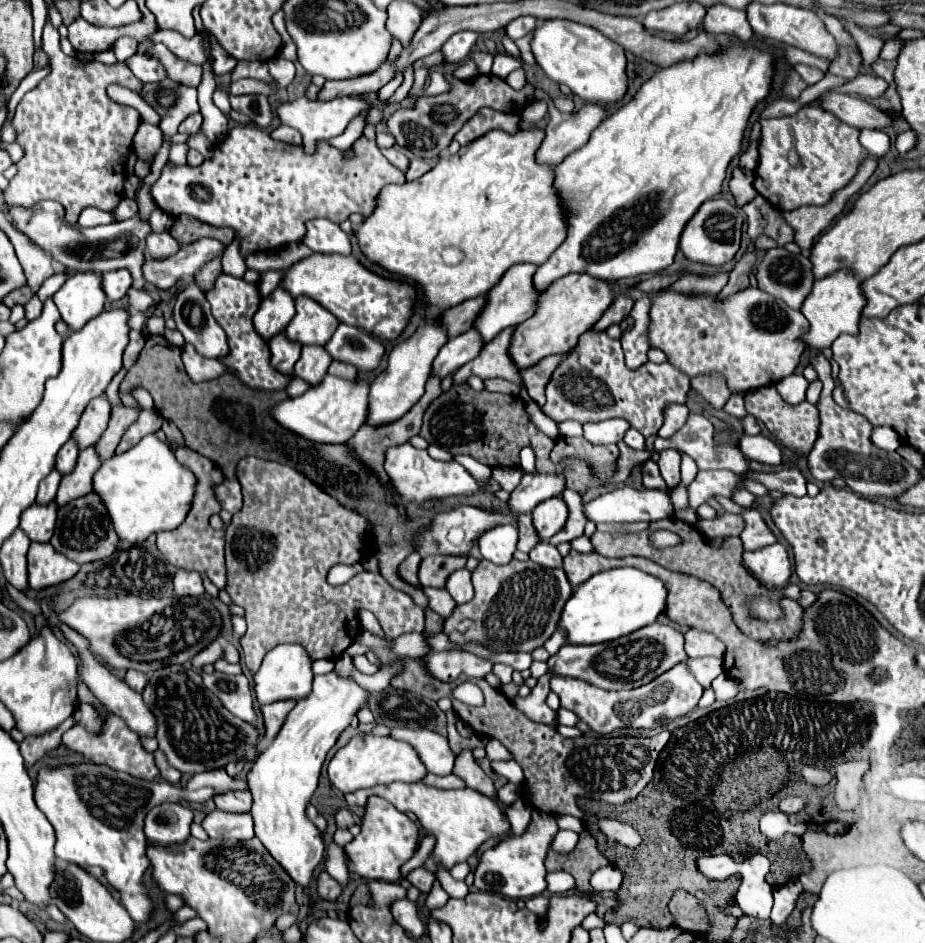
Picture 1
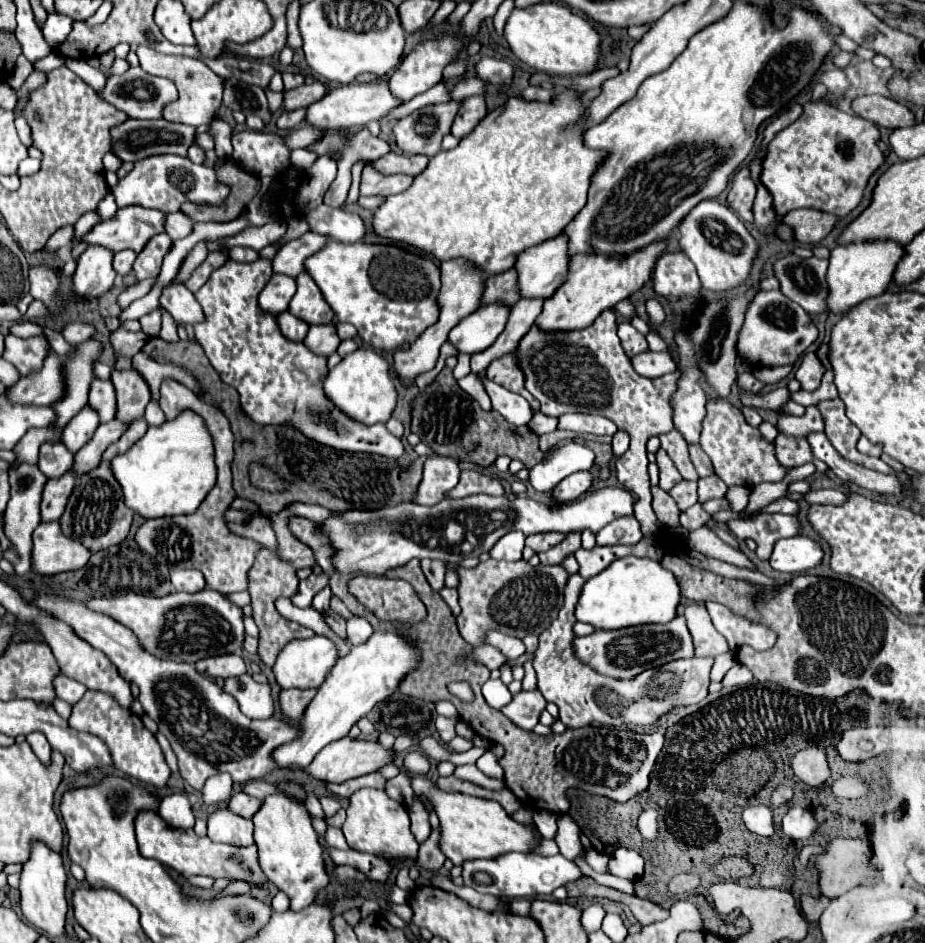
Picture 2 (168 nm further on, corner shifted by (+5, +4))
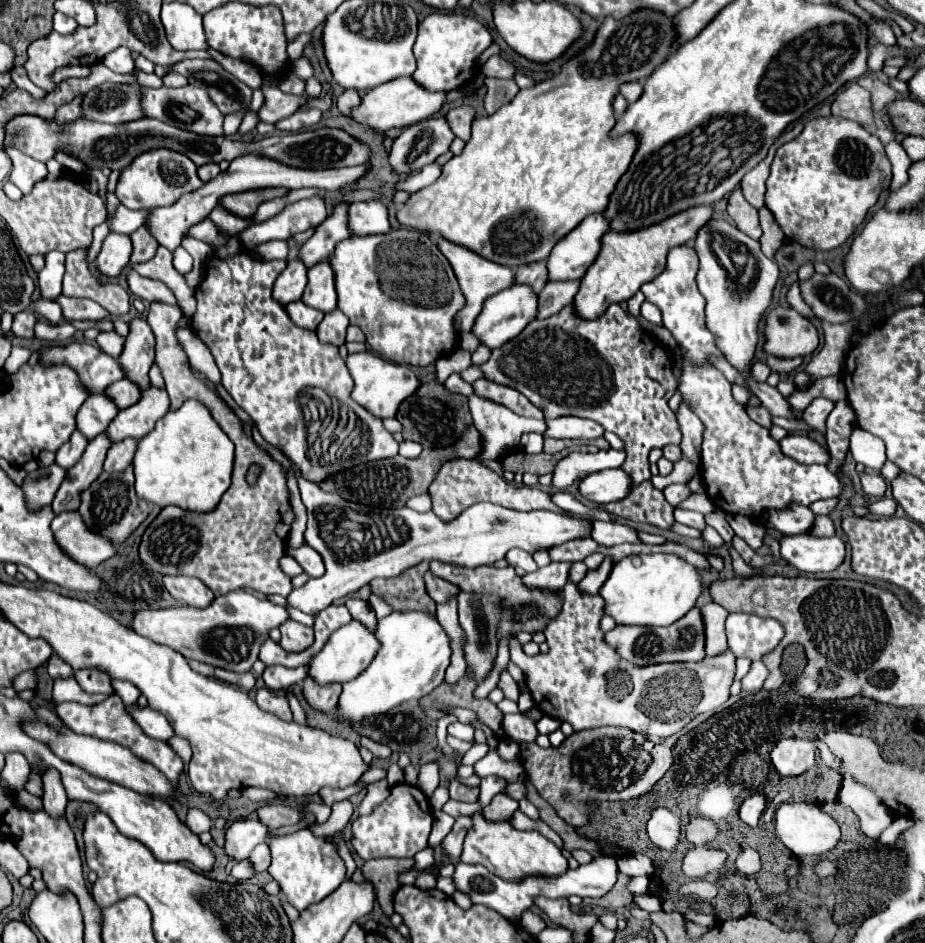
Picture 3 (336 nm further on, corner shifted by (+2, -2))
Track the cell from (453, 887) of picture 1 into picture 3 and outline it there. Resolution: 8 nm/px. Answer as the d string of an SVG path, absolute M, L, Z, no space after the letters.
M447 784L439 786L431 796L429 796L429 804L431 804L431 810L441 810L441 806L449 800L447 796Z

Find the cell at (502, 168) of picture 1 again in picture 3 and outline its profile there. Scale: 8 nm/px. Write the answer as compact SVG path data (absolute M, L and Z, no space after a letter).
M651 10L631 14L631 18L623 20L607 18L593 46L569 60L561 68L561 74L533 88L519 90L519 94L493 116L475 118L465 150L443 166L433 186L409 196L403 208L397 210L397 222L413 230L437 234L509 268L545 260L559 238L569 234L589 214L605 210L613 186L627 170L633 150L637 148L637 138L633 138L633 134L615 140L609 136L615 126L611 102L619 84L643 80L661 66L673 50L673 40L675 32L671 20L651 14Z

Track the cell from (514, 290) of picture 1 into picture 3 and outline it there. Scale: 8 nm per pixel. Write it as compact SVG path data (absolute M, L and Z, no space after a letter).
M593 214L561 238L547 258L549 282L581 280L597 256L599 240L607 232L605 226L607 220L601 214Z

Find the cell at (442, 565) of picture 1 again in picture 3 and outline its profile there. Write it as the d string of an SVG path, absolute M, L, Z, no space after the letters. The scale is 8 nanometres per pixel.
M425 572L425 584L427 584L427 592L429 596L439 604L445 602L447 596L457 596L457 586L445 582L443 578L433 576L431 572Z

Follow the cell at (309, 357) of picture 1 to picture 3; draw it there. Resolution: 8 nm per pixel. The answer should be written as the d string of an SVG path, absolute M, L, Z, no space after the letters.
M333 310L333 314L325 314L323 322L317 326L315 332L323 344L341 346L345 344L347 326L349 326L349 320L345 318L345 314L341 314L339 310Z

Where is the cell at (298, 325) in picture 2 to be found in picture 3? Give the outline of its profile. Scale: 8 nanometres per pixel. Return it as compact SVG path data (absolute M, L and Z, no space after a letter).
M301 300L299 302L291 302L289 306L285 306L285 310L287 310L291 322L295 326L299 326L299 328L305 328L305 330L315 330L317 324L323 320L319 310L313 310L313 308L301 304Z

